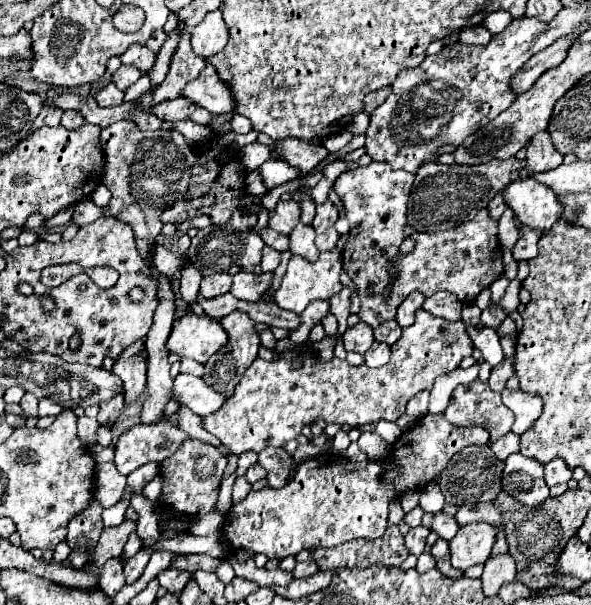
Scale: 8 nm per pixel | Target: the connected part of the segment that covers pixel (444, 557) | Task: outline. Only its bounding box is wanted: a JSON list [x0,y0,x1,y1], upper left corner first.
[431,537,463,579]

